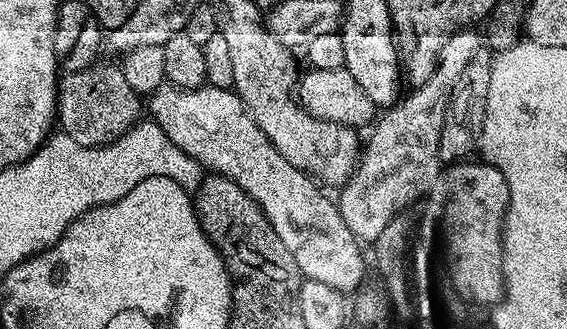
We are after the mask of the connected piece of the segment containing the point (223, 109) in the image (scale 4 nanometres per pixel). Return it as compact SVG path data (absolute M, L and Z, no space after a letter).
M165 84L160 87L159 90L150 95L147 99L146 106L152 109L151 117L154 119L157 126L161 126L168 134L168 139L178 148L182 148L191 156L191 158L200 163L201 167L205 171L213 172L215 174L221 174L224 178L230 178L237 182L245 192L247 192L261 207L264 209L264 214L268 217L268 222L271 223L274 228L274 232L282 240L282 244L286 244L286 248L290 248L290 256L294 256L294 264L298 264L298 268L304 273L305 279L309 282L318 282L320 284L330 284L332 288L338 288L345 292L356 292L365 285L366 279L364 279L364 273L367 272L368 266L364 263L364 254L360 251L362 246L361 239L357 238L356 233L349 228L346 224L346 220L342 220L340 215L339 205L335 201L332 202L315 186L317 183L313 181L309 175L304 171L294 168L294 164L290 164L290 160L286 160L283 154L278 152L278 148L274 148L274 144L270 139L264 135L260 125L254 120L254 116L248 111L247 104L240 99L240 95L236 93L235 89L224 89L222 87L216 87L209 84L198 87L197 90L182 90L179 86L173 86L171 84Z

